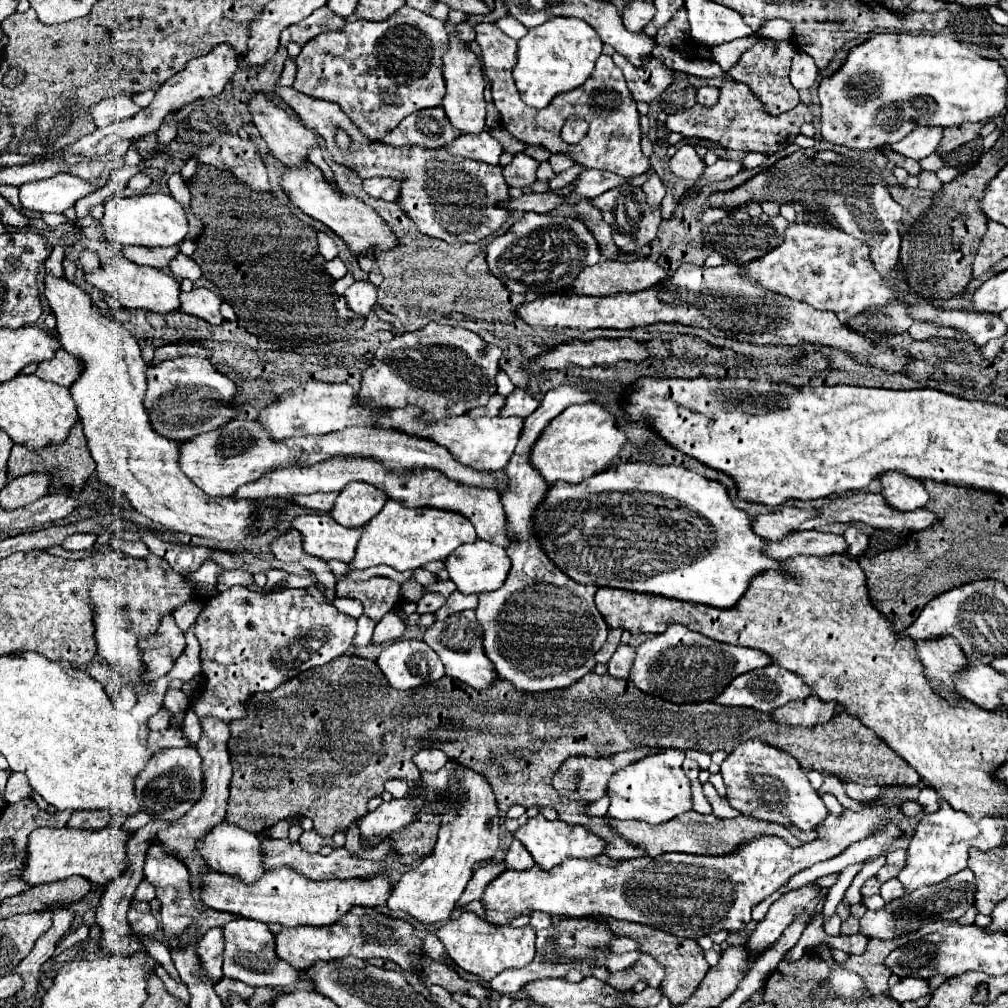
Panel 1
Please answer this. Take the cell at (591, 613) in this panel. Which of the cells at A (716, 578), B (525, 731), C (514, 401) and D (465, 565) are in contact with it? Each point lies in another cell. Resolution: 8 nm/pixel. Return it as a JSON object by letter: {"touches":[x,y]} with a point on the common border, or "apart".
{"A":{"touches":[546,551]},"B":{"touches":[542,691]},"C":{"touches":[533,410]},"D":{"touches":[505,578]}}

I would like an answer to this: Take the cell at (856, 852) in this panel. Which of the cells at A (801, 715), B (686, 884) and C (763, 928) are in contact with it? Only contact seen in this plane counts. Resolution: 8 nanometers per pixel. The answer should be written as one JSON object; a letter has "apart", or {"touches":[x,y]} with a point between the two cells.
{"A":"apart","B":{"touches":[835,856]},"C":{"touches":[801,886]}}

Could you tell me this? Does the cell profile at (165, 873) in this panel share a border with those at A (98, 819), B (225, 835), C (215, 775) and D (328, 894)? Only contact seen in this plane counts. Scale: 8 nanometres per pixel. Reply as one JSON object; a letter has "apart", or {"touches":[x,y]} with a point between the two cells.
{"A":"apart","B":"apart","C":{"touches":[190,878]},"D":{"touches":[221,910]}}

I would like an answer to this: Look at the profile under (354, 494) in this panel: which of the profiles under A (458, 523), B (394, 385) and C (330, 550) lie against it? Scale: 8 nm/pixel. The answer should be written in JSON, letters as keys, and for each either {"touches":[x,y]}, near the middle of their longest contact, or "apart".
{"A":{"touches":[377,513]},"B":"apart","C":{"touches":[343,524]}}

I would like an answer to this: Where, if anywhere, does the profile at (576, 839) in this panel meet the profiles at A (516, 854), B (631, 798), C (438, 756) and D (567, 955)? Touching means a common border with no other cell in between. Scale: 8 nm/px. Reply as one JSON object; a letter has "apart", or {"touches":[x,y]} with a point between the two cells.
{"A":{"touches":[525,849]},"B":"apart","C":"apart","D":"apart"}

